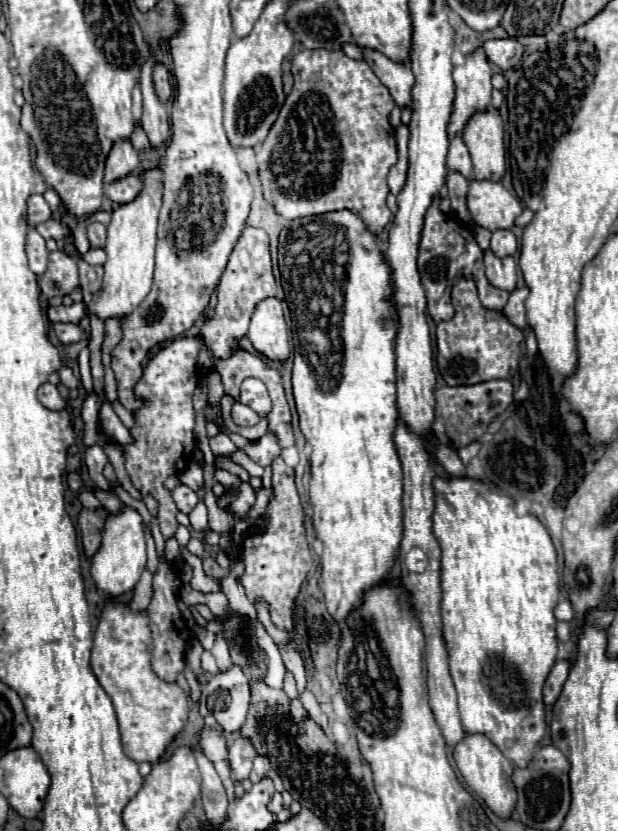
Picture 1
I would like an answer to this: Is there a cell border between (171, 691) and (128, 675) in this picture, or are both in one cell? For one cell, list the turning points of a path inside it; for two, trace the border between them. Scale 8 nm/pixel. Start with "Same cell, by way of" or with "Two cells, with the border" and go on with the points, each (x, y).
Same cell, by way of (171, 695), (158, 704)

